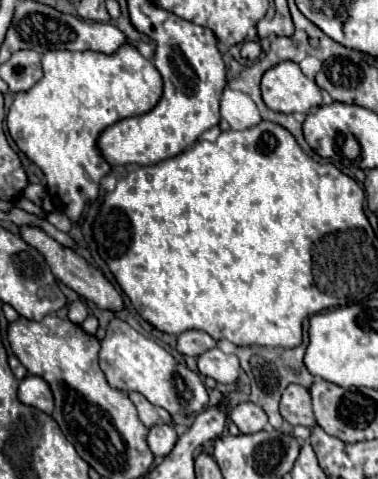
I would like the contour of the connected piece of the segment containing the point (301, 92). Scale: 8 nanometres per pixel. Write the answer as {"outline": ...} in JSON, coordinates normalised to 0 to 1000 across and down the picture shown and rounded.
{"outline":[[[746,127],[698,152],[693,207],[720,232],[815,236],[847,223],[852,194],[847,182],[794,148],[788,132]]]}

